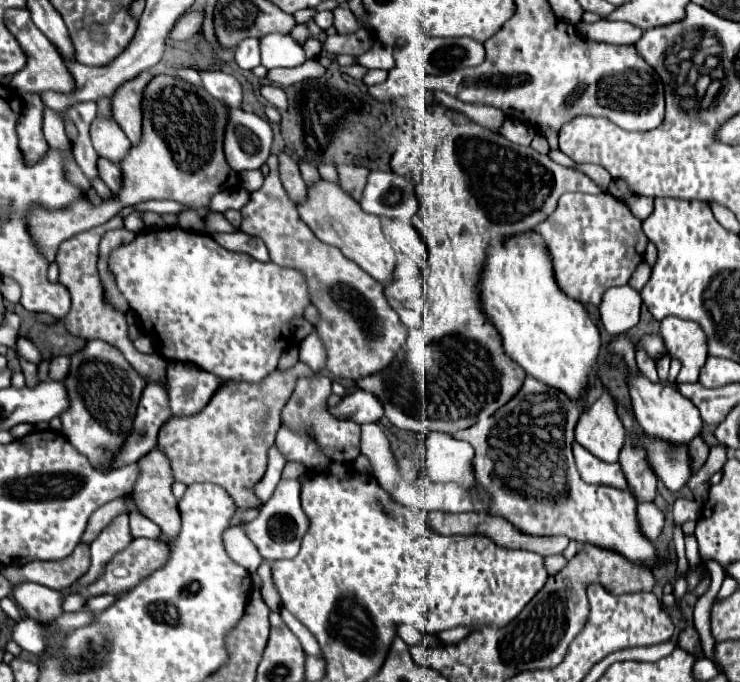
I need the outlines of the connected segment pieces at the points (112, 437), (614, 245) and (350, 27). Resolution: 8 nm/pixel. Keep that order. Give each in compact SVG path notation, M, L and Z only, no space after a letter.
M88 341L84 351L72 355L72 367L66 377L66 387L70 395L70 409L60 415L62 433L66 439L88 457L90 465L98 471L112 471L112 463L120 449L124 447L126 435L132 431L138 399L146 381L124 361L120 349L108 345L106 341Z
M566 193L566 195L562 195L558 201L558 209L548 217L548 221L540 223L536 227L536 231L544 237L548 249L550 249L554 273L556 273L556 281L558 281L560 289L564 289L566 295L570 295L572 299L576 299L584 305L586 303L600 305L602 295L610 287L628 285L632 273L644 261L644 253L650 243L650 239L644 237L642 221L638 217L634 217L634 213L628 209L628 205L624 201L620 201L608 193L600 193L600 195Z
M336 7L334 9L334 27L340 35L350 35L360 29L360 21L354 17L354 13L348 7Z

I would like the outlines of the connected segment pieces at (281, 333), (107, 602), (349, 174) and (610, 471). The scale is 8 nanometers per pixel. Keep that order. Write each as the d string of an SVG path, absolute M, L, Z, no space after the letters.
M184 229L142 231L132 243L118 247L110 255L110 269L128 305L138 313L142 333L150 337L158 355L168 361L190 361L222 379L260 383L276 369L282 355L282 339L292 337L292 321L304 317L306 307L312 305L304 273L228 251L208 233Z
M96 595L92 599L88 599L86 609L92 609L96 613L102 613L102 609L108 609L120 595Z
M338 165L338 173L340 173L340 187L354 201L360 201L370 171L366 167L356 167L356 165Z
M574 443L574 459L576 459L576 467L580 471L580 477L584 481L610 485L610 487L618 487L618 489L628 489L628 481L618 463L604 463L598 457L594 457L592 453L588 453L578 443Z

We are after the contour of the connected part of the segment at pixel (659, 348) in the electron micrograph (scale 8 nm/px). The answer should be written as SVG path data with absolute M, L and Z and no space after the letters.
M658 333L644 336L638 343L636 343L634 349L636 349L636 351L640 351L640 349L646 351L648 357L650 357L652 361L658 361L660 357L668 355L668 349L666 349L664 341Z

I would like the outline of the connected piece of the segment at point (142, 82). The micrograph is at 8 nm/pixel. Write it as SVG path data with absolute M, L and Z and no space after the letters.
M150 71L140 73L136 79L120 85L112 97L112 115L114 121L122 127L122 131L128 135L132 145L140 143L140 133L142 133L142 95L152 79Z

